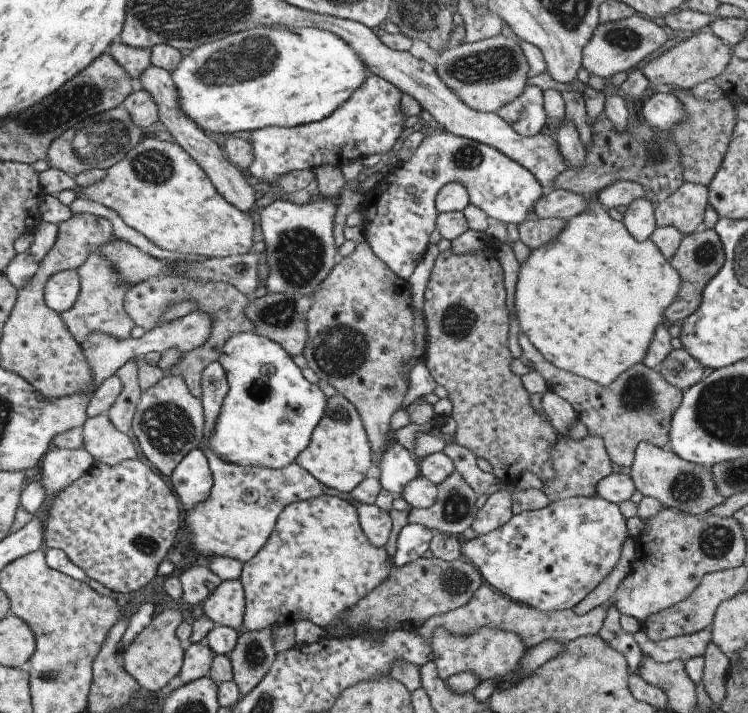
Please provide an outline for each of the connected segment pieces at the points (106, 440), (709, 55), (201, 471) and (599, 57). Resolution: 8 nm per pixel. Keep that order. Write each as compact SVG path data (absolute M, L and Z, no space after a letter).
M106 414L86 418L81 428L84 450L94 463L117 466L119 462L136 458L133 442L113 427Z
M699 31L678 42L653 60L649 60L640 71L647 82L650 83L650 86L656 87L668 84L679 86L683 90L690 90L699 83L710 81L725 70L725 66L729 64L732 56L728 46L723 43L717 36L708 31Z
M193 448L181 458L169 476L169 486L185 512L209 496L213 480L201 448Z
M633 14L629 18L616 22L598 22L593 28L589 42L585 42L581 50L581 68L587 72L588 76L598 76L604 79L618 72L627 73L635 69L645 56L649 56L651 52L655 52L667 42L668 34L662 27L639 14Z

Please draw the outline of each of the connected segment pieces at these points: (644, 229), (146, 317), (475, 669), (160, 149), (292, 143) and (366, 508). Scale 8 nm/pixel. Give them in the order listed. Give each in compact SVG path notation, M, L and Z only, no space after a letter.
M637 198L637 200L629 202L621 222L633 239L643 242L643 240L649 239L656 228L654 212L647 199Z
M155 276L137 283L128 292L125 292L122 306L124 312L131 318L134 326L143 328L145 333L147 333L155 328L155 324L159 320L159 314L167 306L171 306L175 302L193 302L199 312L205 312L211 318L211 330L209 330L209 336L207 336L205 344L201 344L195 350L183 352L183 356L177 362L177 366L171 366L166 372L168 376L181 376L185 380L189 394L199 399L201 395L201 372L211 362L218 361L225 340L231 338L233 334L239 334L239 332L253 331L253 322L249 322L249 318L245 318L245 306L249 304L249 299L241 292L238 292L231 284L220 281Z
M437 628L431 634L432 662L436 668L437 677L445 681L459 672L473 672L480 682L492 680L497 687L503 684L503 676L513 672L519 664L519 658L529 650L524 639L513 632L481 629L467 636L451 636L449 632Z
M143 136L140 142L129 148L129 152L123 154L121 160L103 169L103 172L105 178L85 188L79 188L73 176L57 168L48 167L47 170L37 173L37 178L43 195L56 197L63 190L73 190L77 198L91 200L116 212L125 225L142 234L157 248L207 259L238 256L249 251L253 243L252 218L228 204L213 188L205 172L176 143L161 142L157 138Z
M369 74L365 77L365 82L341 106L337 106L337 110L333 110L332 114L322 120L293 127L267 126L249 130L247 142L253 150L253 158L244 170L249 176L250 183L253 182L252 185L256 187L259 193L262 193L263 190L268 190L279 176L293 170L308 169L313 171L317 166L341 168L341 165L349 161L362 160L371 154L389 152L393 144L409 132L407 127L405 127L406 129L403 127L407 116L399 110L401 95L401 90L397 90L393 84Z
M325 488L323 495L339 496L339 498L343 498L343 500L349 502L349 504L355 508L355 511L357 511L359 525L363 535L367 538L367 542L378 549L385 546L391 529L388 512L380 510L375 505L353 502L353 500L349 498L349 493L339 492L332 488Z

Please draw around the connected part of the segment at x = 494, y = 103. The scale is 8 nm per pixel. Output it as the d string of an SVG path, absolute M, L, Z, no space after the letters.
M502 31L498 36L475 43L454 44L439 53L434 70L441 82L449 86L461 102L465 102L465 106L478 112L495 113L495 110L517 98L527 86L529 66L518 43L516 38Z

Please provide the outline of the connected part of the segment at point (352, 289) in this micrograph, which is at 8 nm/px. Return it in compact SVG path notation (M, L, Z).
M359 241L351 254L338 257L327 278L312 295L312 303L306 313L306 332L307 340L302 355L307 367L319 380L329 384L355 408L369 442L373 473L377 475L376 470L379 468L377 464L383 454L390 417L398 410L408 390L408 384L401 376L403 370L401 364L408 362L413 355L410 286L375 257L367 243Z

